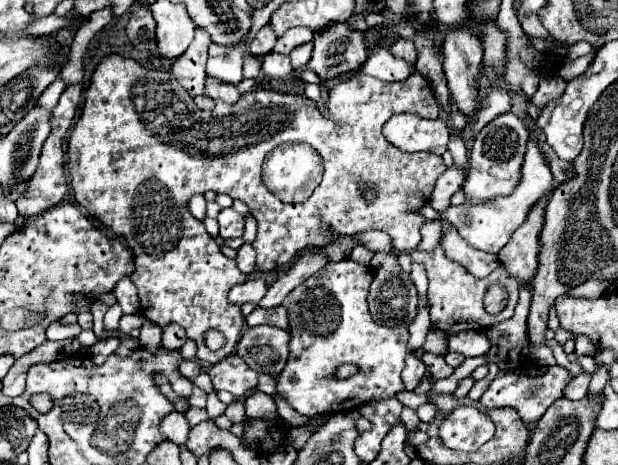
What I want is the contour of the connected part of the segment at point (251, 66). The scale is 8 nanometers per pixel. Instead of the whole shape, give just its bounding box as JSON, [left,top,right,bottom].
[244,54,262,78]

